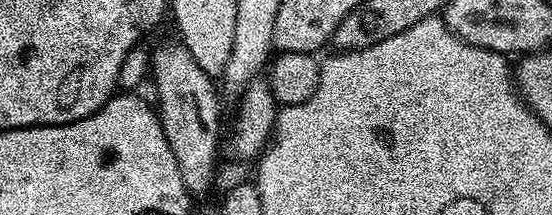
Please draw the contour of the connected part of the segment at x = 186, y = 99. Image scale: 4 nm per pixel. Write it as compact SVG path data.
M183 42L176 44L160 44L151 49L152 66L150 69L151 83L156 83L156 100L160 125L170 142L170 150L174 150L174 158L178 162L178 170L182 170L182 182L189 196L199 198L212 188L216 174L216 151L220 148L220 96L216 93L217 81L194 62L194 54L186 50Z

